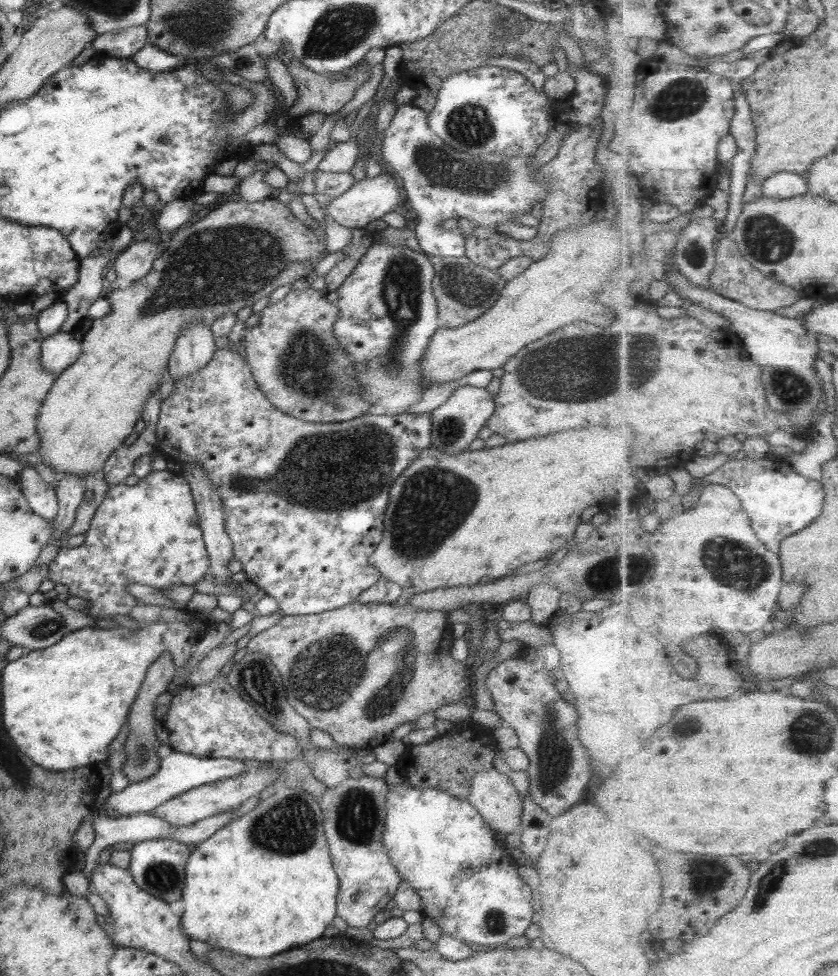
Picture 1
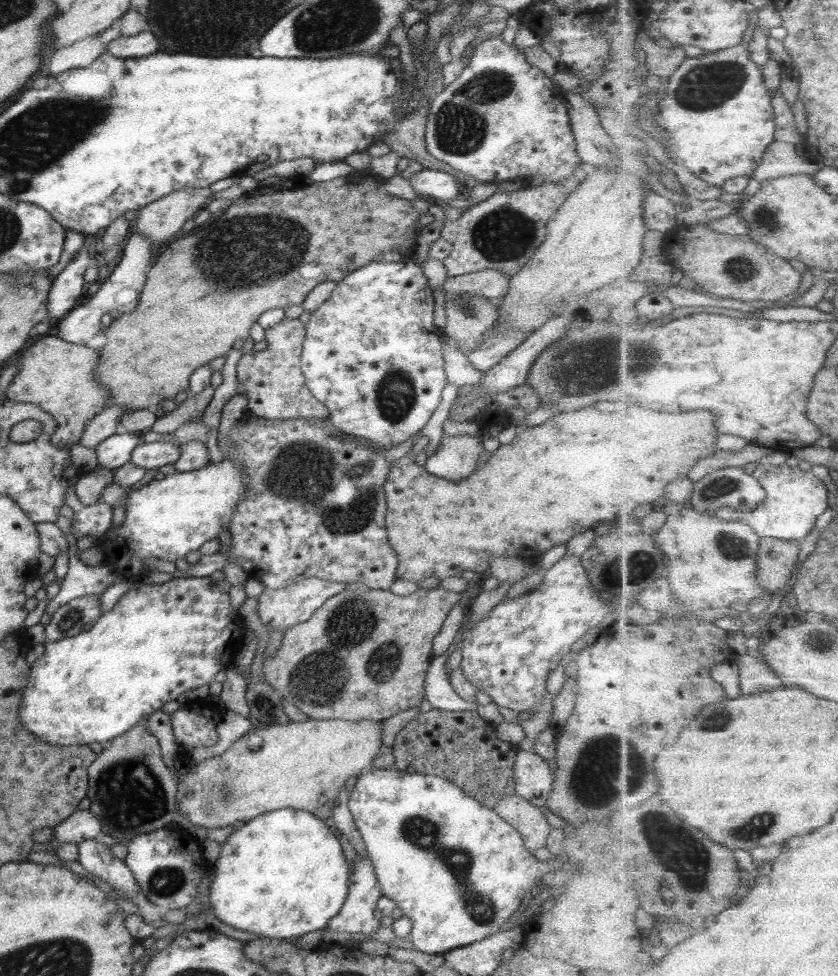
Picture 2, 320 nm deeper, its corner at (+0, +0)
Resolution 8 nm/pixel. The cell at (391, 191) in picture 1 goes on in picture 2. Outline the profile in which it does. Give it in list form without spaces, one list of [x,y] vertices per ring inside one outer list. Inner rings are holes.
[[[422,168],[417,174],[405,178],[409,181],[418,197],[431,202],[446,204],[449,200],[459,198],[460,182],[452,174],[445,171]]]

